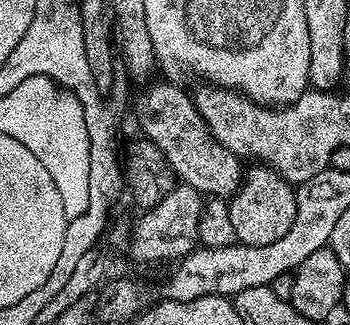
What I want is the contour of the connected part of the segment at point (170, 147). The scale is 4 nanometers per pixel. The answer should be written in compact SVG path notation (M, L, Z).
M150 83L146 91L137 100L137 120L141 123L140 135L149 140L159 150L163 150L163 158L171 166L174 177L180 183L191 186L202 197L225 196L231 198L237 193L243 175L242 157L232 153L221 145L203 122L194 97L180 88L180 83Z

